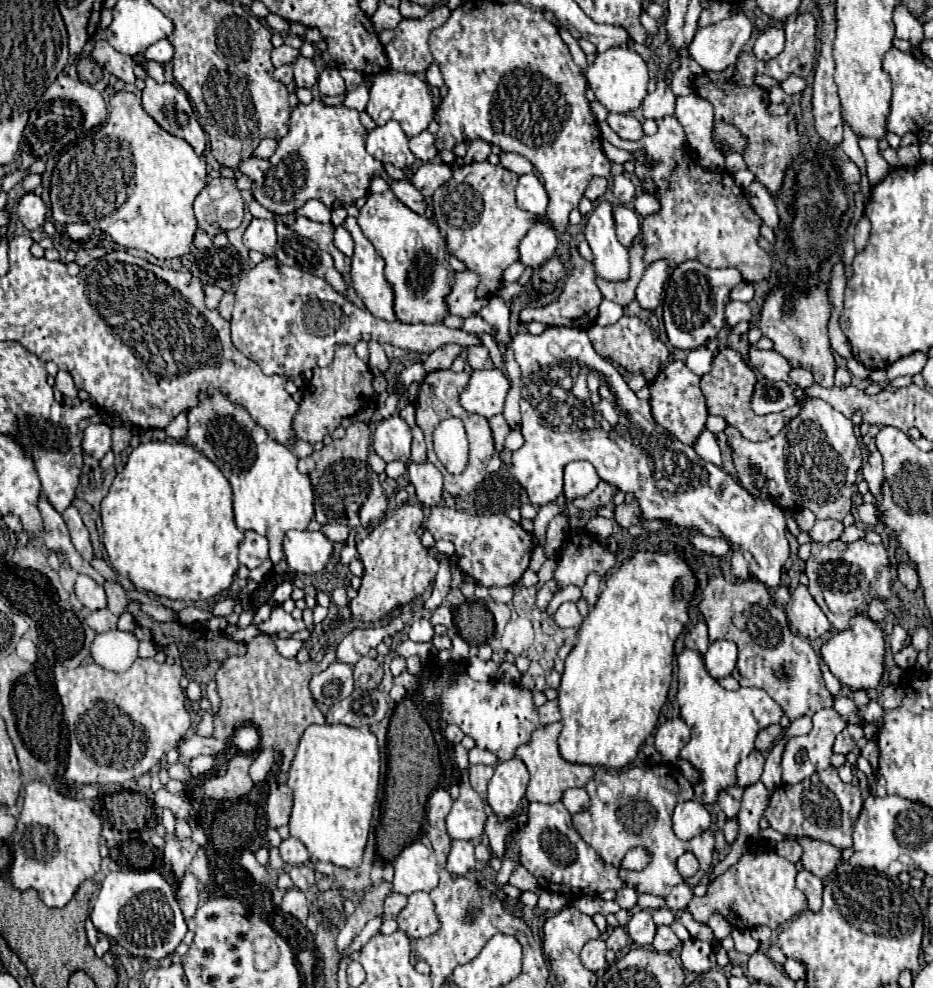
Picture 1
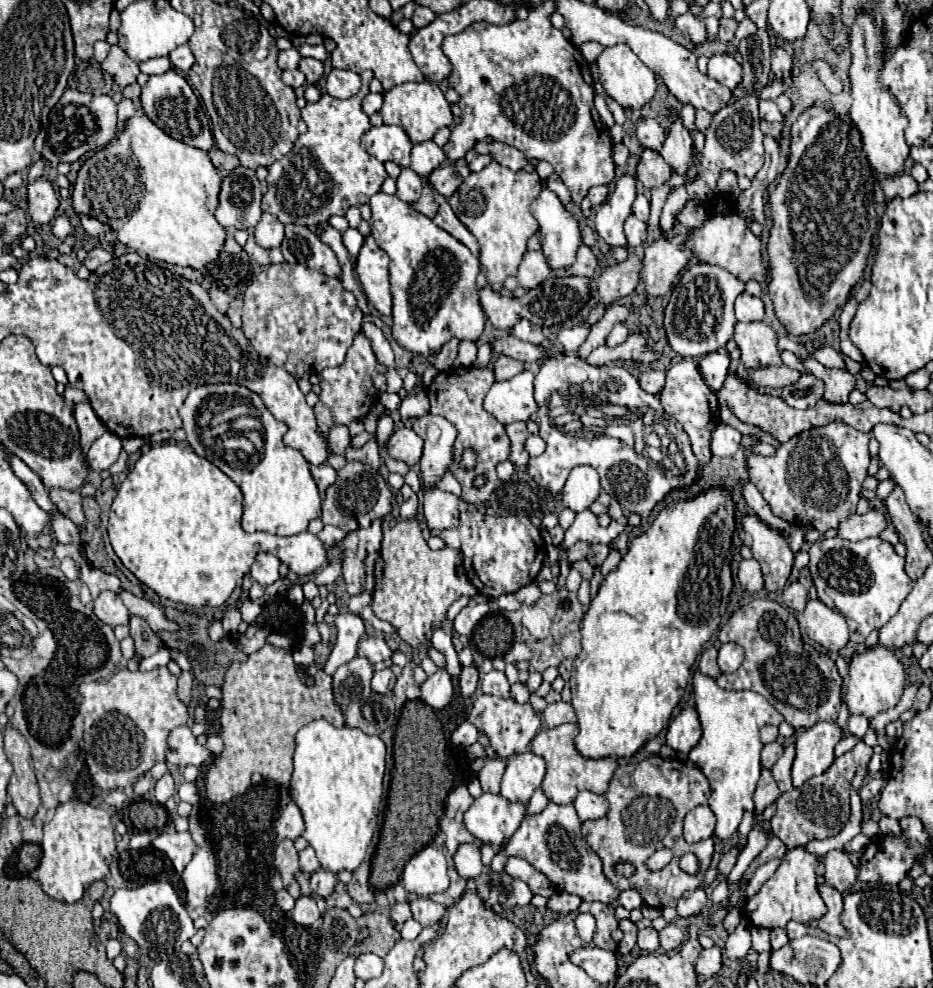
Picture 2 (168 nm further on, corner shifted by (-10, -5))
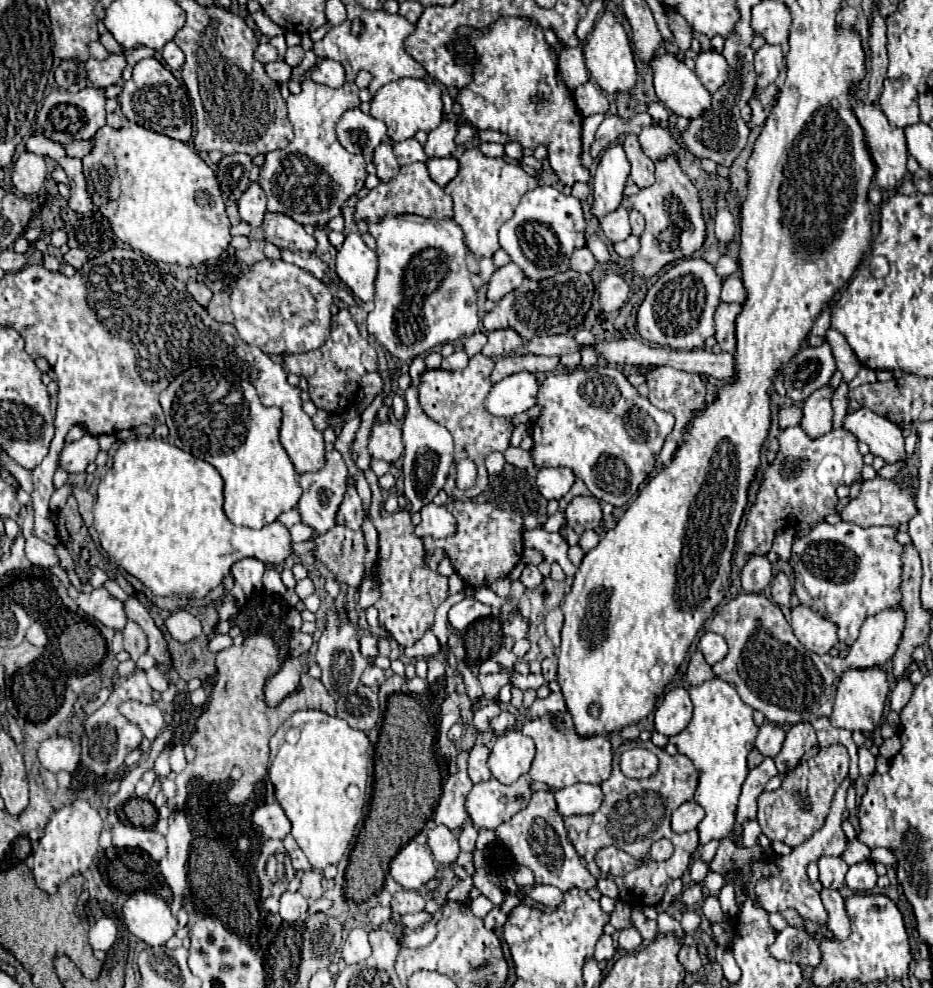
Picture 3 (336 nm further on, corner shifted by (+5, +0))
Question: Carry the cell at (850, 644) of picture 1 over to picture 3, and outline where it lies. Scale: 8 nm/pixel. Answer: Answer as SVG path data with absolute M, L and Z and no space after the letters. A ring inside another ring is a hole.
M879 666L873 668L847 668L837 684L835 706L829 716L833 726L847 728L851 732L873 732L881 722L881 714L885 708L885 700L889 694L889 682L885 672Z

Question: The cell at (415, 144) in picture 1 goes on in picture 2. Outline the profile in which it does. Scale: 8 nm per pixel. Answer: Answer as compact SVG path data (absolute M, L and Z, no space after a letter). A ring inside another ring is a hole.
M432 139L424 141L424 143L418 143L418 145L412 147L410 169L414 173L418 173L420 177L428 177L442 163L446 163L446 155L444 155L444 151Z

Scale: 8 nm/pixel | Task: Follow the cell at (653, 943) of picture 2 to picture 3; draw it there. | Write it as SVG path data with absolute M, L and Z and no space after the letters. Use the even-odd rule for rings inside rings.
M635 926L625 928L625 930L619 932L619 946L621 946L623 950L627 950L627 952L637 950L637 948L641 946L641 942L643 942L643 938L639 936L639 932L637 932Z

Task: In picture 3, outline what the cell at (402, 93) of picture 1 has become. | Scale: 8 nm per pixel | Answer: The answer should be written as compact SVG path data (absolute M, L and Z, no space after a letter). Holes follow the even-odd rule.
M401 78L385 84L377 90L371 100L371 116L379 118L387 124L387 134L393 142L401 142L413 138L417 130L431 132L443 122L443 102L441 88L435 82L419 80L419 78Z

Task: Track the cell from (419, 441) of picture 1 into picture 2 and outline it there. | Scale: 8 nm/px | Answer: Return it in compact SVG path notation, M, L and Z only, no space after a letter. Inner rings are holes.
M446 473L446 475L442 477L442 481L438 483L438 487L444 489L444 491L448 491L448 493L454 493L454 495L460 497L460 483L454 479L452 473Z

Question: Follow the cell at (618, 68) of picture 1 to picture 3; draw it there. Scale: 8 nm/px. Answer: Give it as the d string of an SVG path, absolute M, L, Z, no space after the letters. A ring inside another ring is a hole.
M611 12L603 14L601 20L595 24L593 32L587 36L587 42L583 46L583 54L585 54L585 66L591 74L591 78L607 94L629 92L635 86L637 68L635 68L635 60L633 60L633 50L629 46L629 40L627 40L627 34L625 34L623 26L615 20L615 16Z

